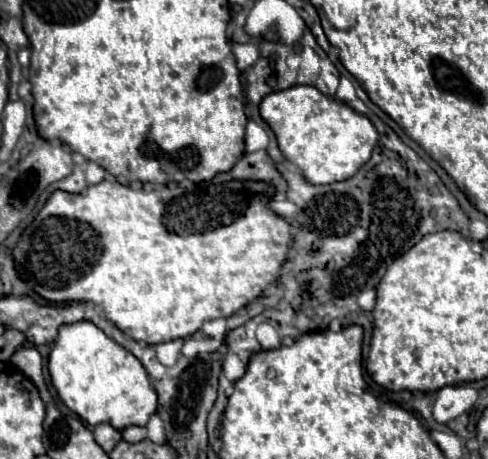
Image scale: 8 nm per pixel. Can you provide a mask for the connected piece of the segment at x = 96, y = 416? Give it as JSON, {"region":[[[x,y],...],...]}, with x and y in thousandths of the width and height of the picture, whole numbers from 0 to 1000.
{"region":[[[150,702],[121,715],[121,732],[113,736],[100,771],[100,815],[129,880],[186,928],[199,928],[207,919],[223,919],[240,937],[273,924],[297,928],[305,919],[305,906],[322,893],[322,854],[314,850],[293,793],[191,702]]]}

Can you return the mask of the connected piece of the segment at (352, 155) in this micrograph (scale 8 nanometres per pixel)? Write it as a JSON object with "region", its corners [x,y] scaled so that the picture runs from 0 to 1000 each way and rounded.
{"region":[[[600,187],[547,205],[531,240],[564,288],[580,340],[613,362],[637,401],[678,401],[727,383],[777,305],[756,257],[736,253],[715,227],[658,205],[645,187]]]}

